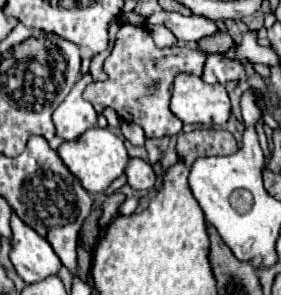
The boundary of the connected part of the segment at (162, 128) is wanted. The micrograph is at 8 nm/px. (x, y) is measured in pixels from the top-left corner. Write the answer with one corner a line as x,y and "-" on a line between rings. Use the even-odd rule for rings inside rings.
124,23
116,35
116,43
108,59
104,61
106,81
96,81
84,89
84,99
90,101
96,113
102,113
106,107
112,107
124,121
136,123
144,129
146,139
150,137
168,137
182,131
182,121
170,111
172,83
178,73
200,75
206,55
198,49
184,47
166,47
160,49
154,45
150,31
144,25

